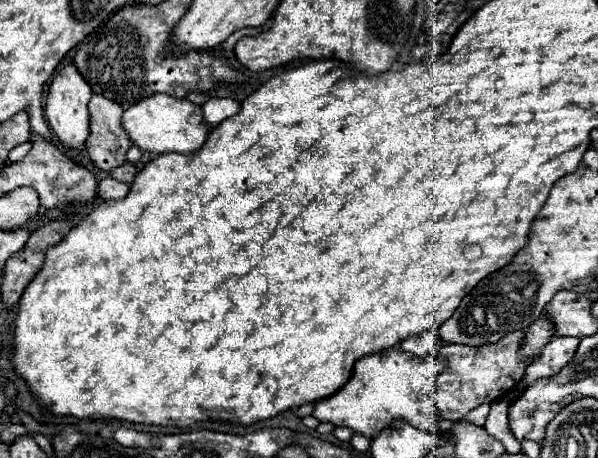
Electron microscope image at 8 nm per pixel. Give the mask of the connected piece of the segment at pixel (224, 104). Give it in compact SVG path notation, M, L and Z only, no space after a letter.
M210 97L206 103L200 105L202 107L202 115L204 115L204 121L210 125L210 127L216 127L220 121L232 117L234 113L238 113L238 107L240 103L234 101L234 99L228 99L228 97Z

